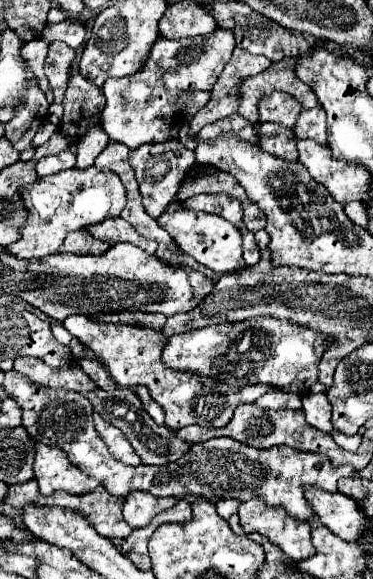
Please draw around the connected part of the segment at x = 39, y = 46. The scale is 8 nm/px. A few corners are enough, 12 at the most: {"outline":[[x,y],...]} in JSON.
{"outline":[[40,38],[22,46],[22,58],[34,72],[40,90],[54,100],[44,70],[48,44]]}

